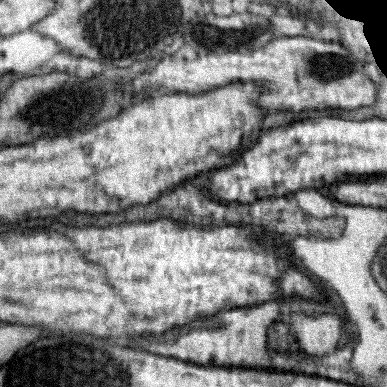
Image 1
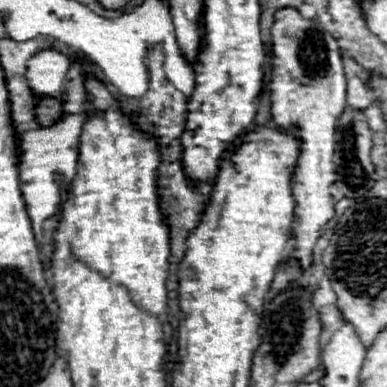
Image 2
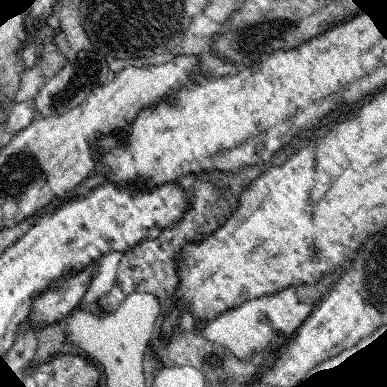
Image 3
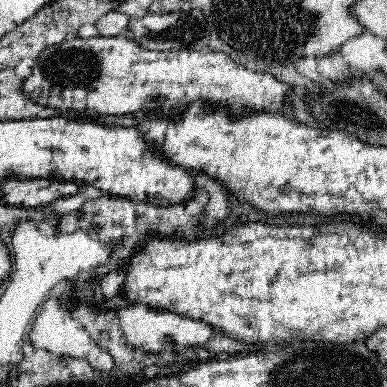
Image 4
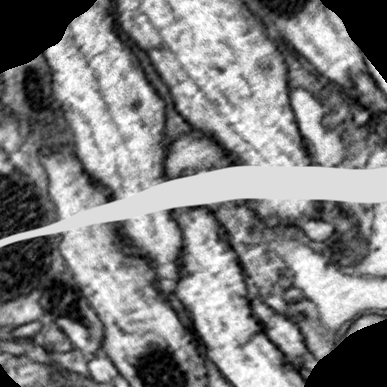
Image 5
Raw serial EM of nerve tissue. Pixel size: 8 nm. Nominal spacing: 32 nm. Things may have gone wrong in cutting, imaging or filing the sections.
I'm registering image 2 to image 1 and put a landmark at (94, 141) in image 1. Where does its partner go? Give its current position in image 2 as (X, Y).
(251, 289)

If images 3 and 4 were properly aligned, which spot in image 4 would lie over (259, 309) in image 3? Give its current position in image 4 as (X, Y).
(172, 325)

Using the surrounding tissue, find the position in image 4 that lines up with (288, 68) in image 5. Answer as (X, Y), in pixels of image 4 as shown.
(235, 339)

